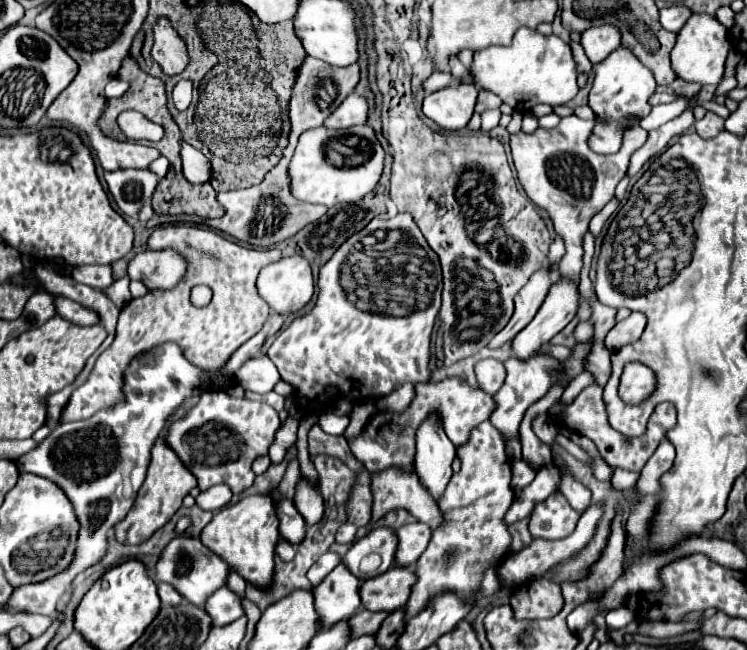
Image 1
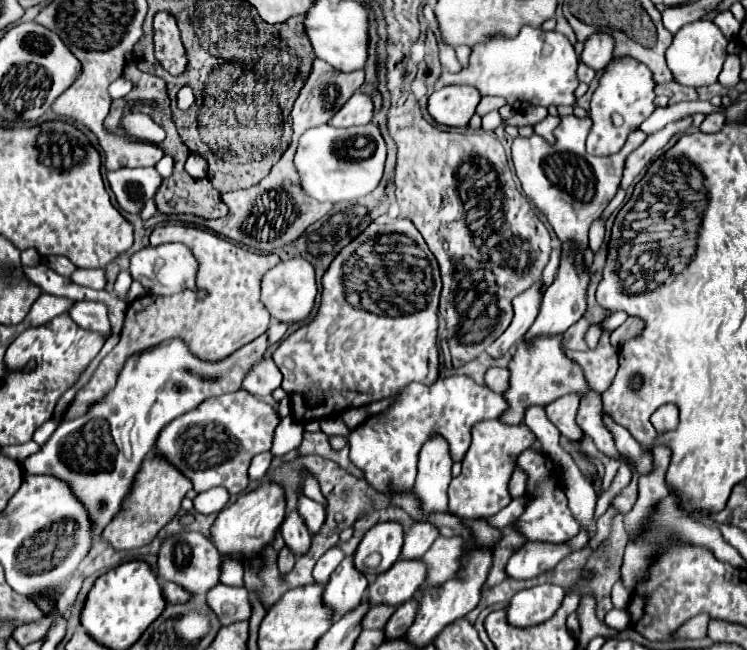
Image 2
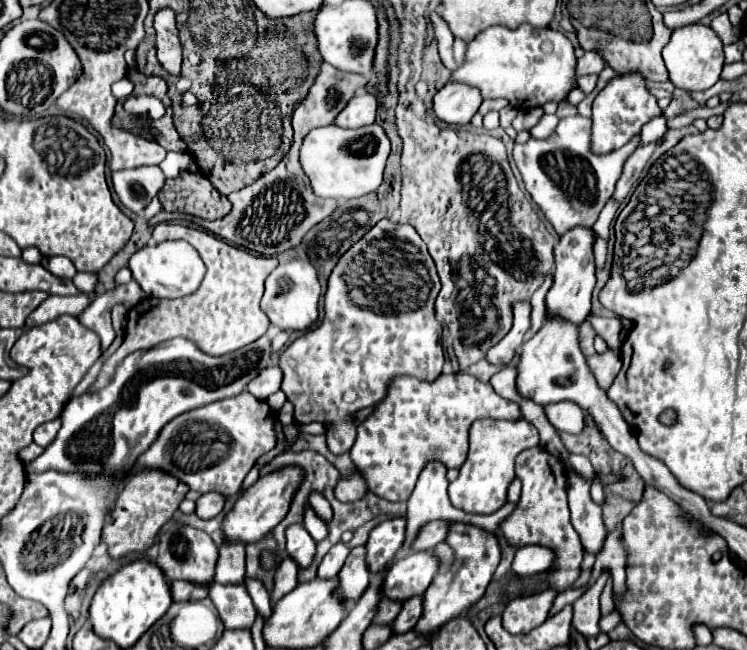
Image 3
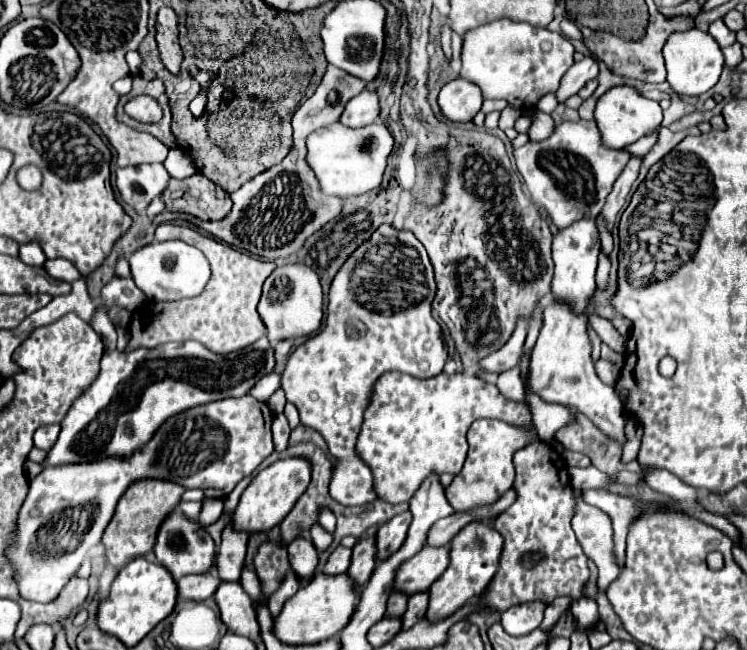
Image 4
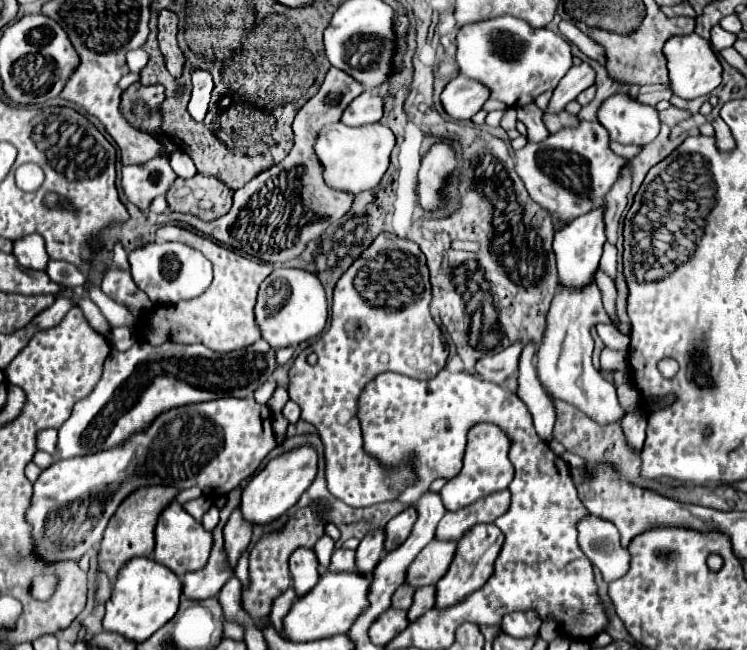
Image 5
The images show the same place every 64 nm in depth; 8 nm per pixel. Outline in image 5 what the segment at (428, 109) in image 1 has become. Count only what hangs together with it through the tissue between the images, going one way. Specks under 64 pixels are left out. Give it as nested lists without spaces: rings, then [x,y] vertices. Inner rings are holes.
[[[458,76],[448,82],[444,92],[440,94],[440,102],[446,114],[454,120],[470,120],[486,100],[488,90],[466,76]]]

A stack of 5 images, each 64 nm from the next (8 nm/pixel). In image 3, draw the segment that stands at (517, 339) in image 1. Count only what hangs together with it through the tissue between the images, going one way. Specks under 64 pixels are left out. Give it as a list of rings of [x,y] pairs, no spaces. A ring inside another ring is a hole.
[[[574,228],[572,232],[566,232],[564,236],[560,236],[560,242],[554,248],[554,260],[556,260],[554,284],[546,294],[546,316],[548,318],[556,316],[558,320],[580,324],[590,314],[590,296],[596,284],[592,240],[594,240],[594,232],[586,228]]]

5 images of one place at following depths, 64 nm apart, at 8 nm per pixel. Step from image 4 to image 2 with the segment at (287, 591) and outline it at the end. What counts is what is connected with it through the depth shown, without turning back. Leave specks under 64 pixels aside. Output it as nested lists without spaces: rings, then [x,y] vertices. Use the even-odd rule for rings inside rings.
[[[284,546],[284,548],[280,550],[280,554],[278,554],[278,568],[280,568],[280,572],[290,572],[294,560],[296,560],[296,556],[292,554],[292,550]]]

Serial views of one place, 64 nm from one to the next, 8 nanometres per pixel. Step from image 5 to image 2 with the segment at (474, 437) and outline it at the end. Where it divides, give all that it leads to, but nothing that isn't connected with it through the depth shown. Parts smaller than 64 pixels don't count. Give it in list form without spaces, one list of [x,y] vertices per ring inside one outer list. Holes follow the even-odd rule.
[[[486,420],[478,422],[472,428],[472,444],[468,452],[462,458],[462,472],[452,478],[448,488],[448,510],[454,514],[472,534],[474,548],[496,548],[496,544],[502,538],[502,532],[498,528],[492,528],[488,524],[488,518],[498,514],[504,506],[512,502],[512,496],[508,492],[508,482],[516,464],[518,454],[534,442],[534,434],[526,428],[526,424],[520,426],[506,426],[498,424],[498,420]]]

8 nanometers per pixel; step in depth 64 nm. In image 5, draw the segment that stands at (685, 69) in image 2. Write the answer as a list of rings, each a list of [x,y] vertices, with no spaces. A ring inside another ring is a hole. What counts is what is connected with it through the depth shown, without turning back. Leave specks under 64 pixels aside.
[[[696,32],[686,34],[686,36],[672,36],[668,44],[664,44],[664,56],[668,60],[668,76],[670,76],[670,88],[676,96],[692,100],[698,96],[710,94],[718,84],[722,76],[722,64],[720,58],[716,56],[712,44],[698,36]]]

